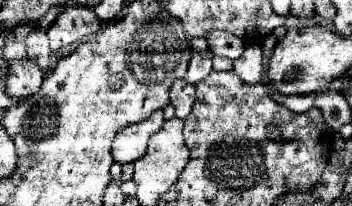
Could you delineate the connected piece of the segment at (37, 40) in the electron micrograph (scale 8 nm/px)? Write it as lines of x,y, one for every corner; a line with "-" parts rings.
39,30
39,34
31,34
31,38
27,38
25,46
27,46
27,56
31,60
35,60
43,72
47,72
51,66
51,56
49,56
51,50
49,50
45,30

